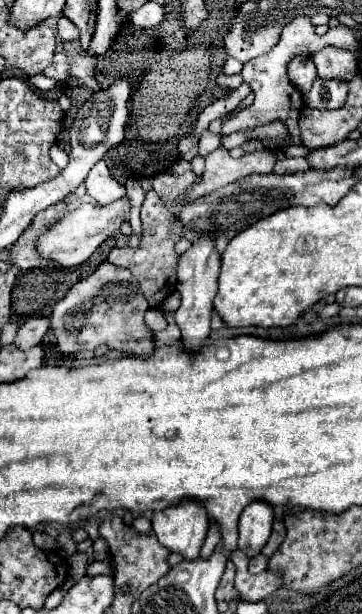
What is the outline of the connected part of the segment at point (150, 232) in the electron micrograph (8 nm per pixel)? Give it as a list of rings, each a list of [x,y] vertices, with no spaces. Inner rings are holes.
[[[150,191],[142,203],[142,241],[138,247],[114,247],[108,255],[108,261],[116,267],[126,267],[140,283],[144,297],[150,301],[152,307],[158,307],[166,295],[172,293],[172,287],[176,285],[176,263],[178,253],[174,251],[174,243],[182,235],[184,225],[178,221],[178,217],[164,205],[164,201],[156,195],[156,191]]]

